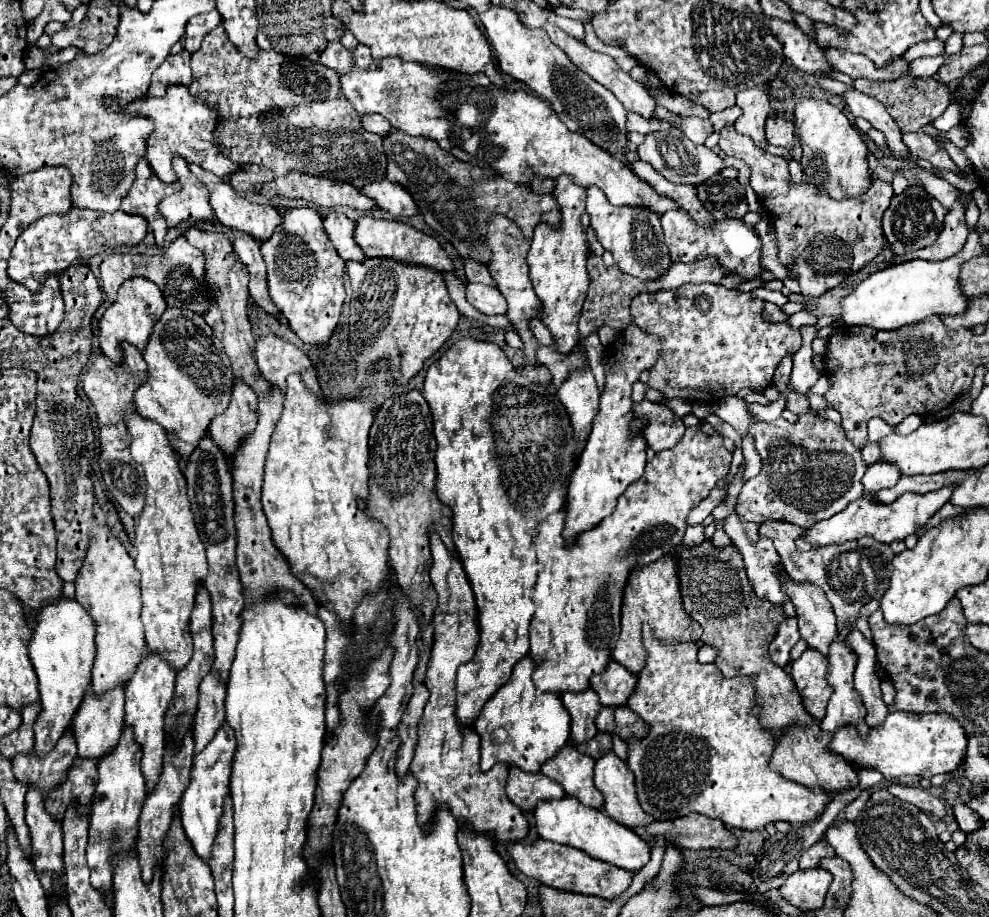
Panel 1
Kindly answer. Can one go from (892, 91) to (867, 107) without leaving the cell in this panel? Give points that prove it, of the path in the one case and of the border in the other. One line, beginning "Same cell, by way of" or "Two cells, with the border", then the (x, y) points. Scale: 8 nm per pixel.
Two cells, with the border (851, 88), (857, 89), (867, 96), (872, 96), (881, 104), (884, 104), (884, 107), (889, 111), (891, 118), (899, 126), (902, 133)

